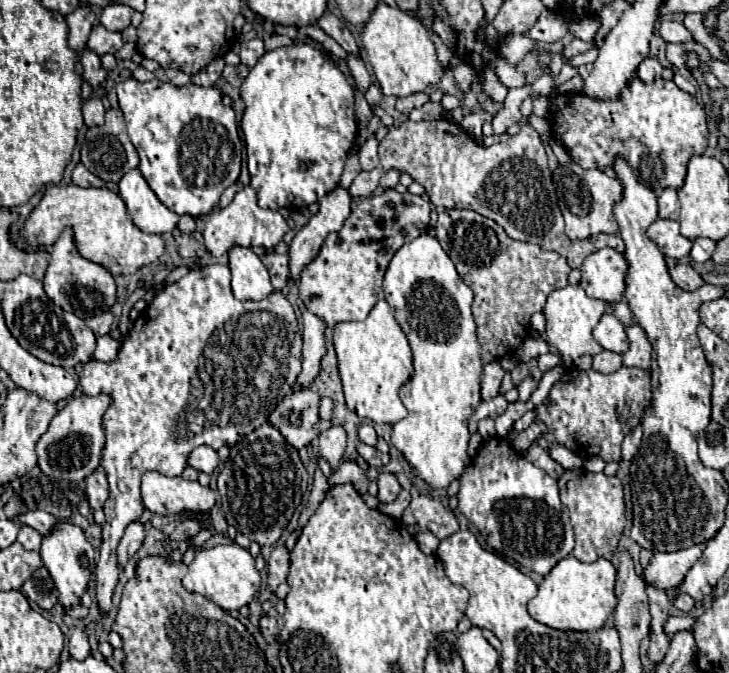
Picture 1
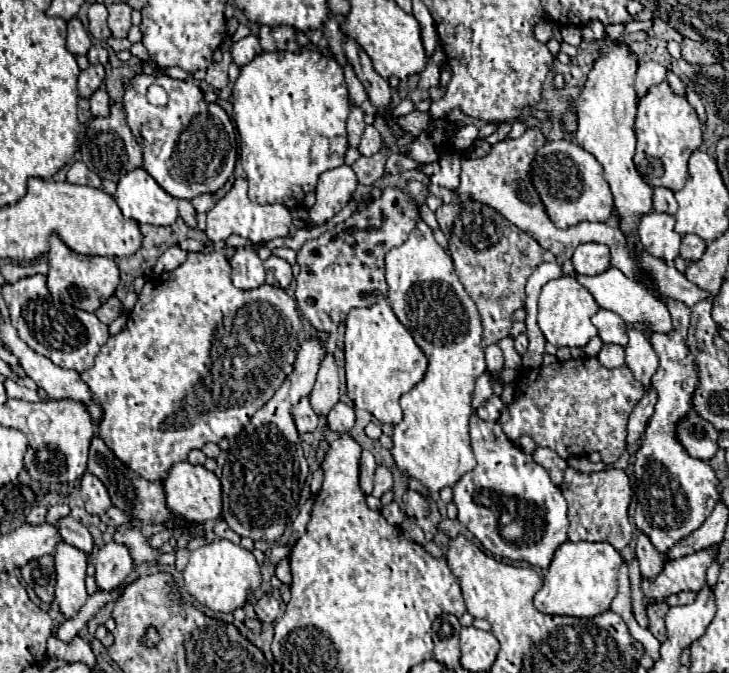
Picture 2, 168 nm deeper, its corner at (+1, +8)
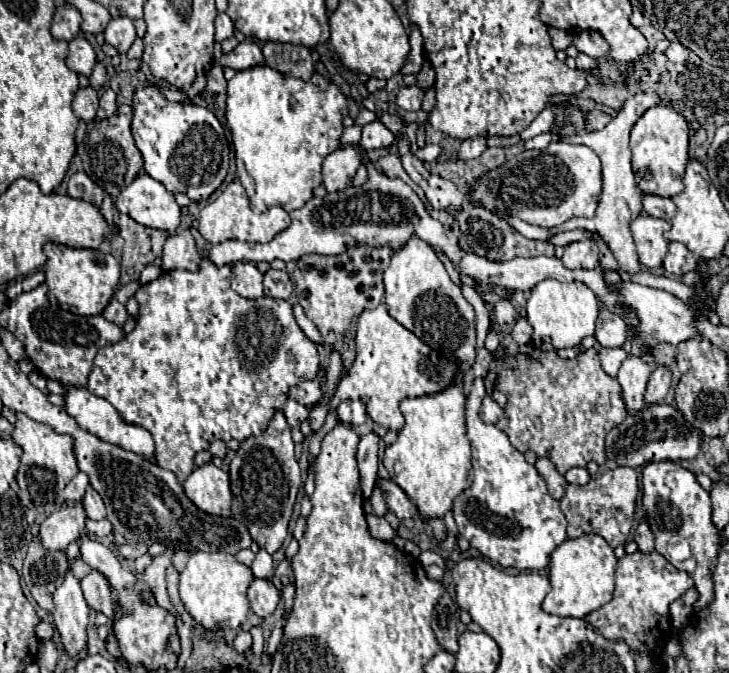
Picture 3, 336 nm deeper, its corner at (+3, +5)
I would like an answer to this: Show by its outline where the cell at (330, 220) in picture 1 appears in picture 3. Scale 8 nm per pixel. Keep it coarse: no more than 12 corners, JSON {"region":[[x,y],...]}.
{"region":[[352,145],[334,151],[322,165],[328,193],[352,187],[360,163],[388,151],[366,153]]}

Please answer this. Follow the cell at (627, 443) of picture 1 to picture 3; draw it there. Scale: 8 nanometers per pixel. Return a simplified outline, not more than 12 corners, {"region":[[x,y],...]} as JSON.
{"region":[[658,367],[648,381],[644,403],[658,405],[670,389],[670,369]]}

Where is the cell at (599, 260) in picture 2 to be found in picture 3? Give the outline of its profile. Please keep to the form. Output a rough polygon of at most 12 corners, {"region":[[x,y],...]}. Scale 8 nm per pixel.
{"region":[[594,241],[570,243],[562,263],[568,269],[596,269],[600,249]]}

